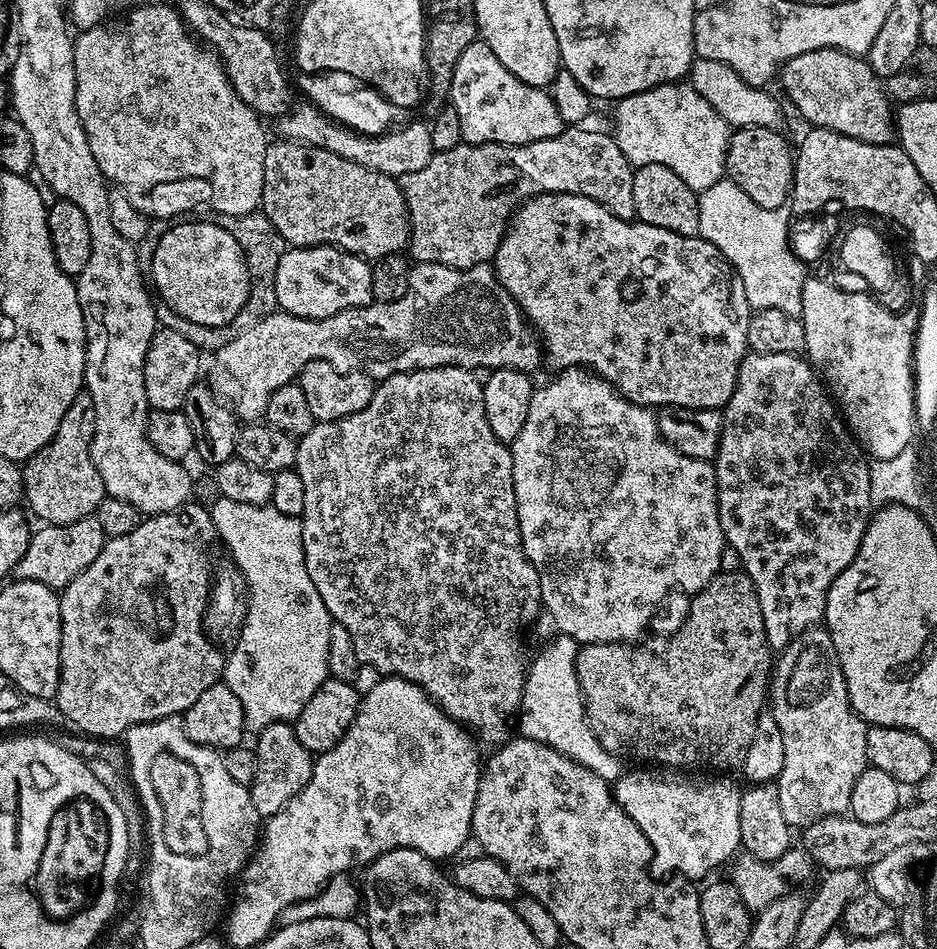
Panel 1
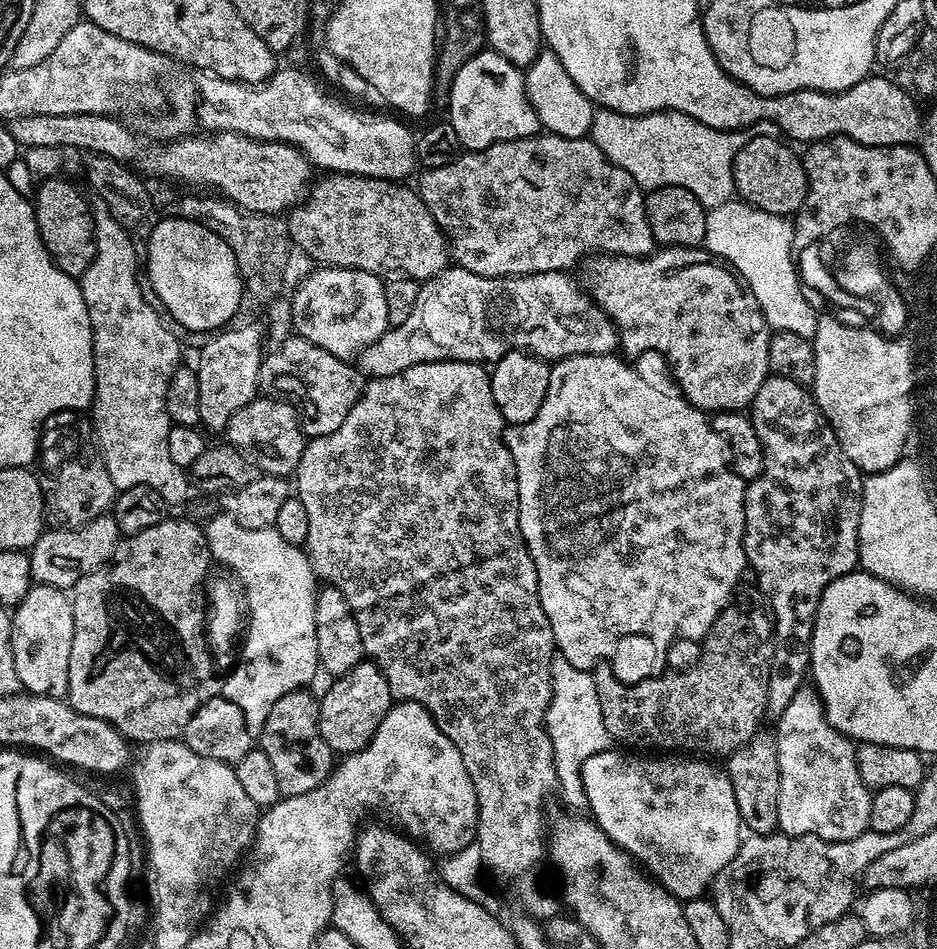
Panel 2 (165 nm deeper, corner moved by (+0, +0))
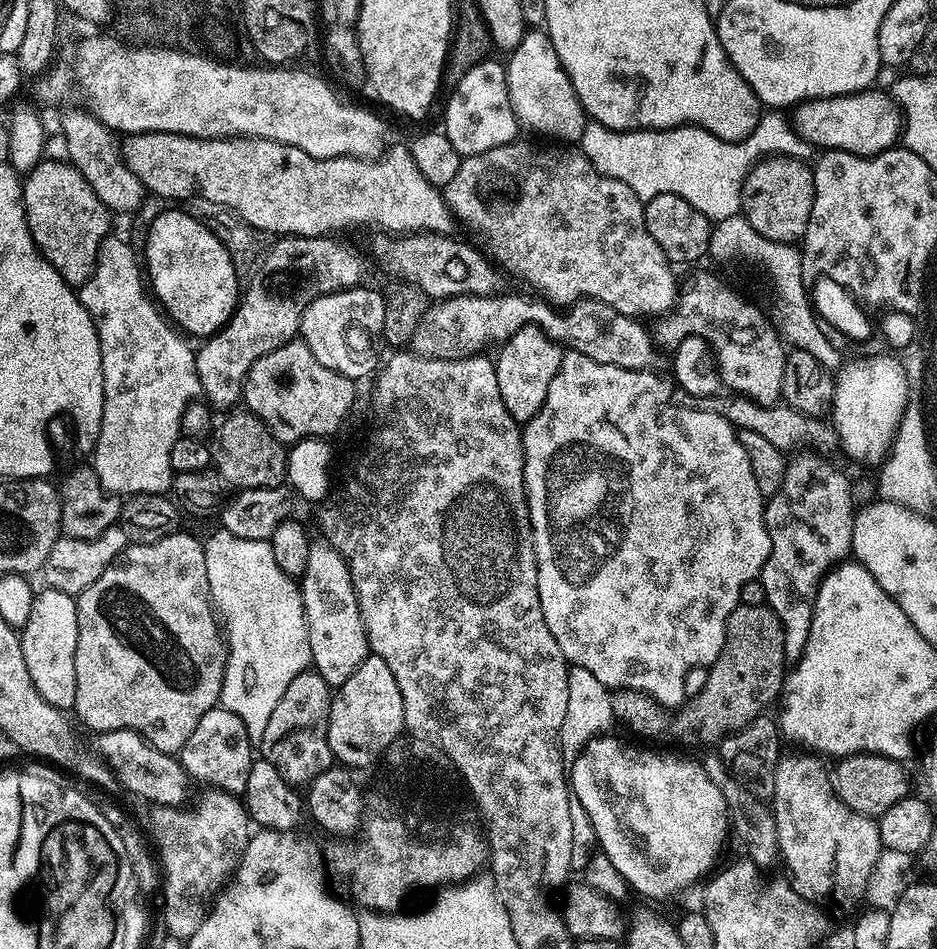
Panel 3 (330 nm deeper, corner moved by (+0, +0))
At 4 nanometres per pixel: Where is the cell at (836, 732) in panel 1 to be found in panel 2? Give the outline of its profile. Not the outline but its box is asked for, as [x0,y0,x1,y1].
[774,686,872,840]

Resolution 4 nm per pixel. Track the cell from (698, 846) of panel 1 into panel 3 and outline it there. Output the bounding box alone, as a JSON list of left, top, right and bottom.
[570,734,728,900]

